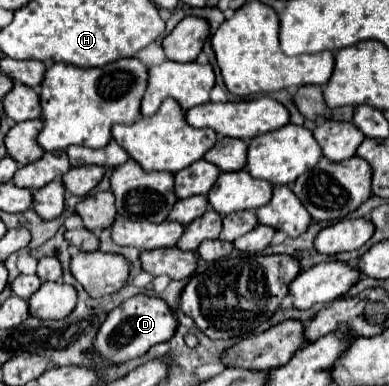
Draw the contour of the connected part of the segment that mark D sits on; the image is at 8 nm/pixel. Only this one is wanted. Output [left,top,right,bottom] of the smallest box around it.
[94,294,178,366]

